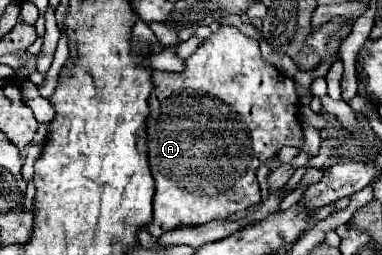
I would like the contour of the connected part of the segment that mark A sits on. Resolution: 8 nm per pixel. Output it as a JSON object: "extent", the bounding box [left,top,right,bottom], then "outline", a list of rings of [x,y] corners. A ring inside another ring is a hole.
{"extent":[146,25,304,237],"outline":[[[224,25],[220,27],[218,33],[212,33],[198,49],[192,53],[192,57],[186,59],[186,69],[182,73],[166,73],[166,71],[154,71],[152,75],[154,81],[154,91],[150,97],[150,117],[148,117],[148,159],[152,167],[152,175],[156,179],[156,195],[154,195],[154,221],[146,227],[152,237],[160,237],[166,231],[178,229],[178,227],[196,227],[204,225],[214,219],[226,219],[234,215],[236,211],[244,211],[250,205],[260,203],[260,187],[256,181],[256,169],[262,165],[262,161],[268,161],[278,155],[278,151],[284,145],[292,145],[296,149],[302,149],[304,145],[304,135],[302,127],[298,129],[298,95],[294,89],[294,81],[282,75],[274,65],[270,65],[262,55],[260,55],[260,45],[258,41],[242,35],[236,27]]]}

